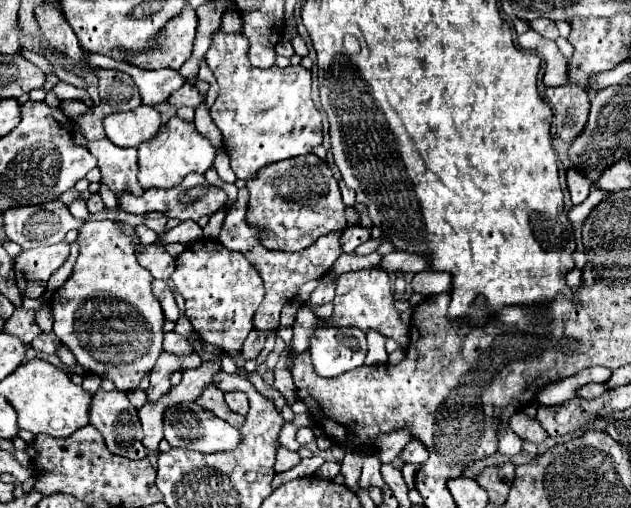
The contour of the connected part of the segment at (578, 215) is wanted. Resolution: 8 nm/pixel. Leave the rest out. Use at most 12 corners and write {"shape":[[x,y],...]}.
{"shape":[[592,189],[580,205],[570,209],[570,221],[584,223],[594,205],[610,193]]}

